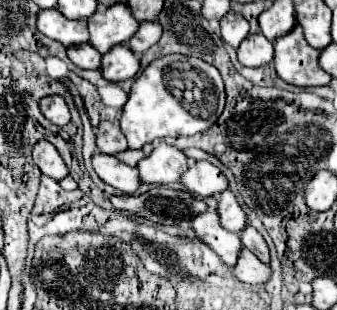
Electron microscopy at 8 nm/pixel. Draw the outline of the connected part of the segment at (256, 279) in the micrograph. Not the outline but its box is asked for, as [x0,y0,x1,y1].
[232,248,270,284]

